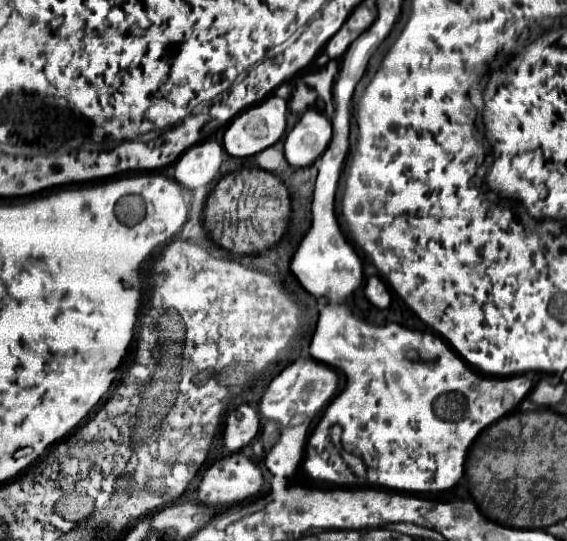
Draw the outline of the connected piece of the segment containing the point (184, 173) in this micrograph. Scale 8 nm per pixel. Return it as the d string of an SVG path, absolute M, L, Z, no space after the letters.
M209 140L191 146L177 162L175 162L175 180L189 188L213 188L219 180L219 168L223 162L223 148Z

